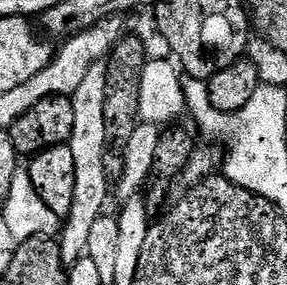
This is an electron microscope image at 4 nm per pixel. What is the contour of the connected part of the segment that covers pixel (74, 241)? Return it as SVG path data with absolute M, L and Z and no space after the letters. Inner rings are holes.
M99 63L88 71L84 83L76 87L70 97L73 112L72 135L68 142L72 151L72 160L76 163L76 199L72 211L64 219L60 229L62 258L66 266L75 265L81 257L87 256L88 239L95 222L104 216L106 196L112 193L111 178L106 176L106 128L104 127L104 95L106 94L106 66Z

